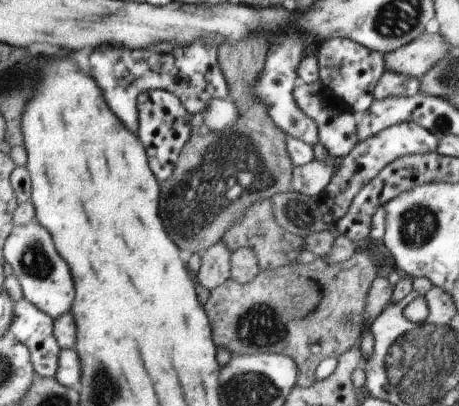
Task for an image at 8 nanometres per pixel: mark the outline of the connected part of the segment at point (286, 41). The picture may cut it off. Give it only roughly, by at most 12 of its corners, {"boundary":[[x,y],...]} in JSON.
{"boundary":[[272,36],[251,94],[286,133],[315,146],[293,95],[307,36]]}

